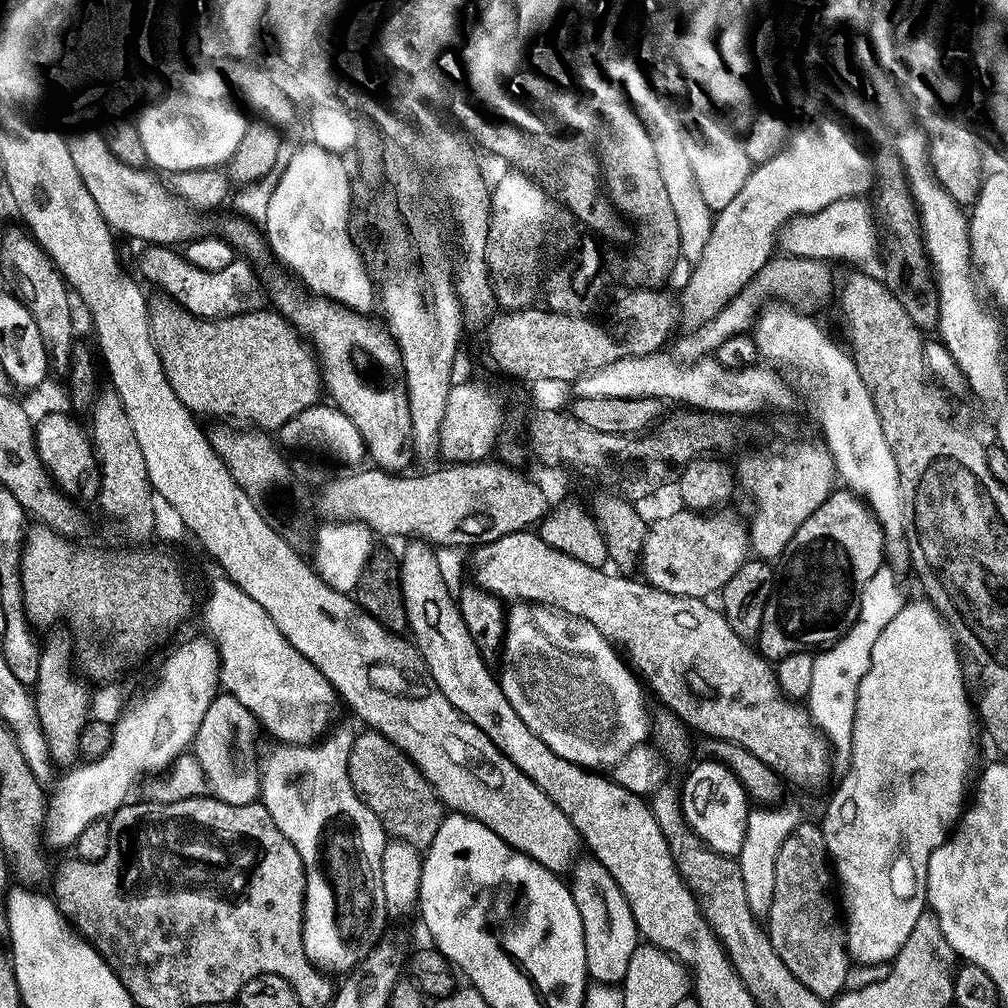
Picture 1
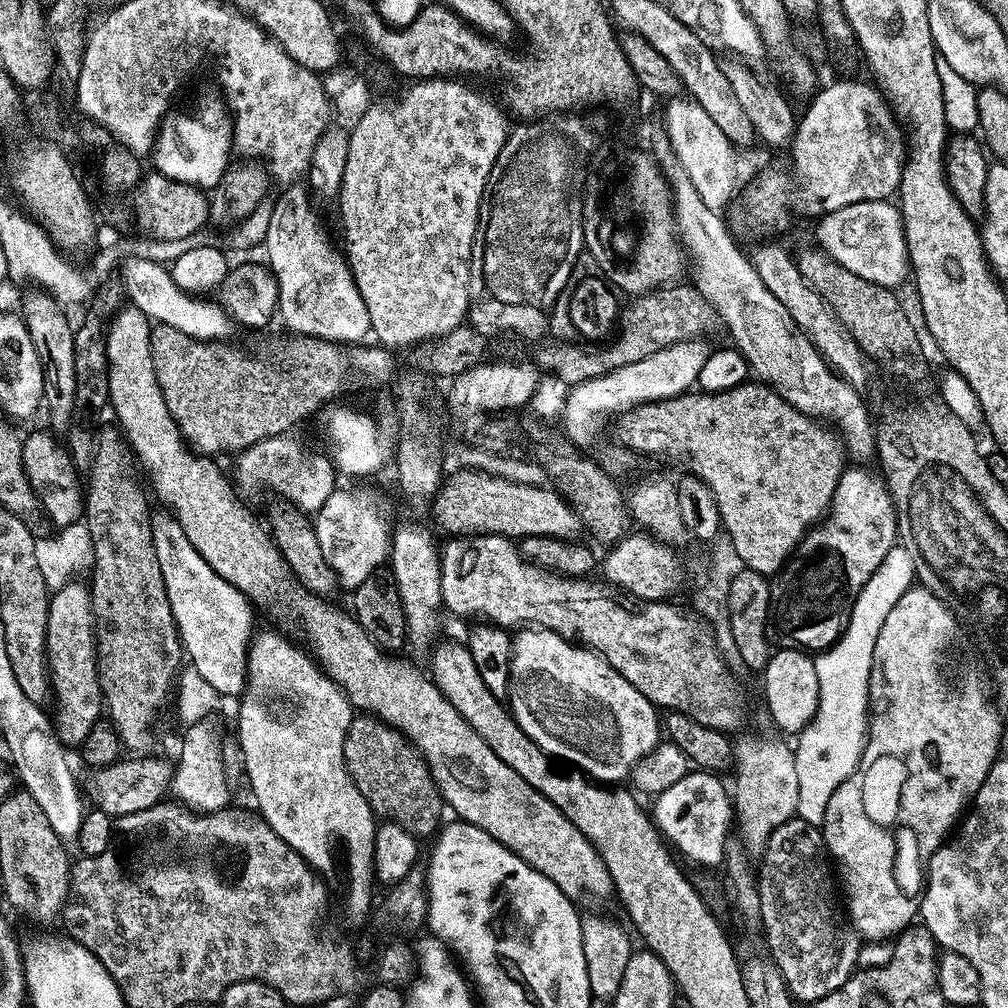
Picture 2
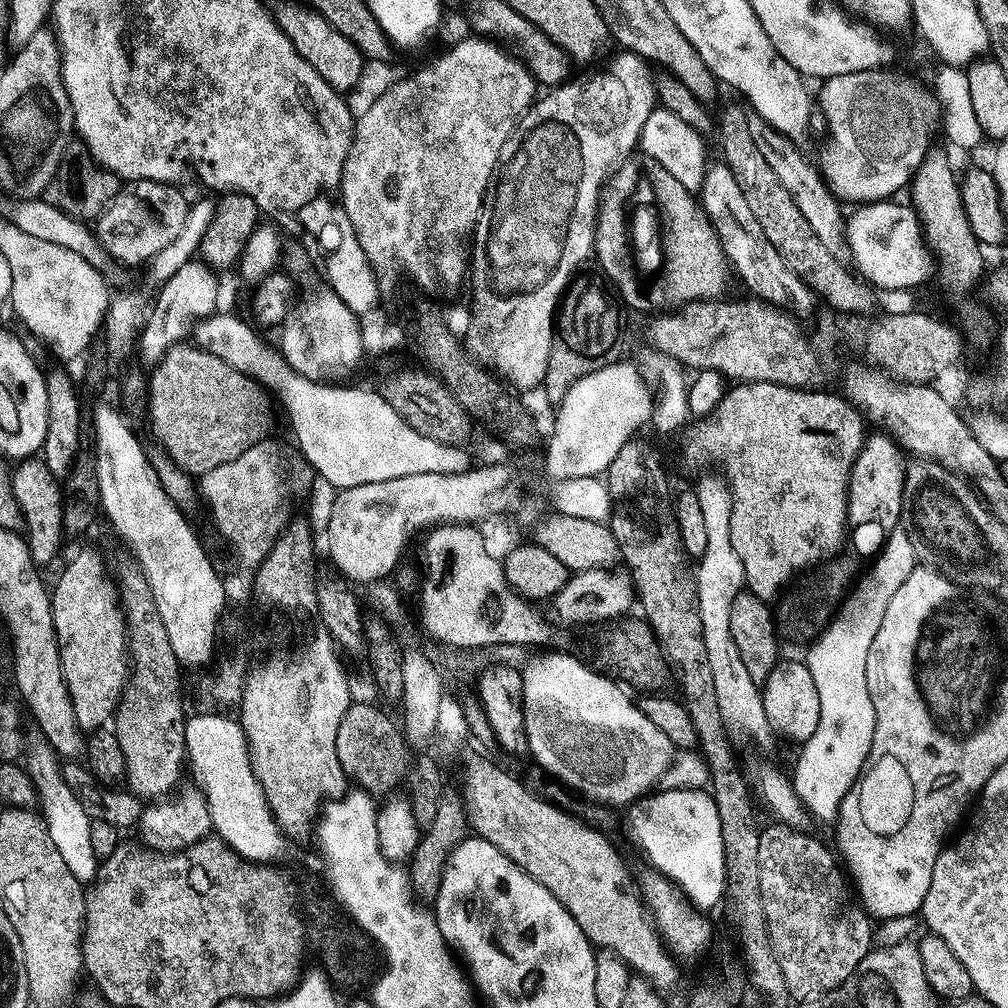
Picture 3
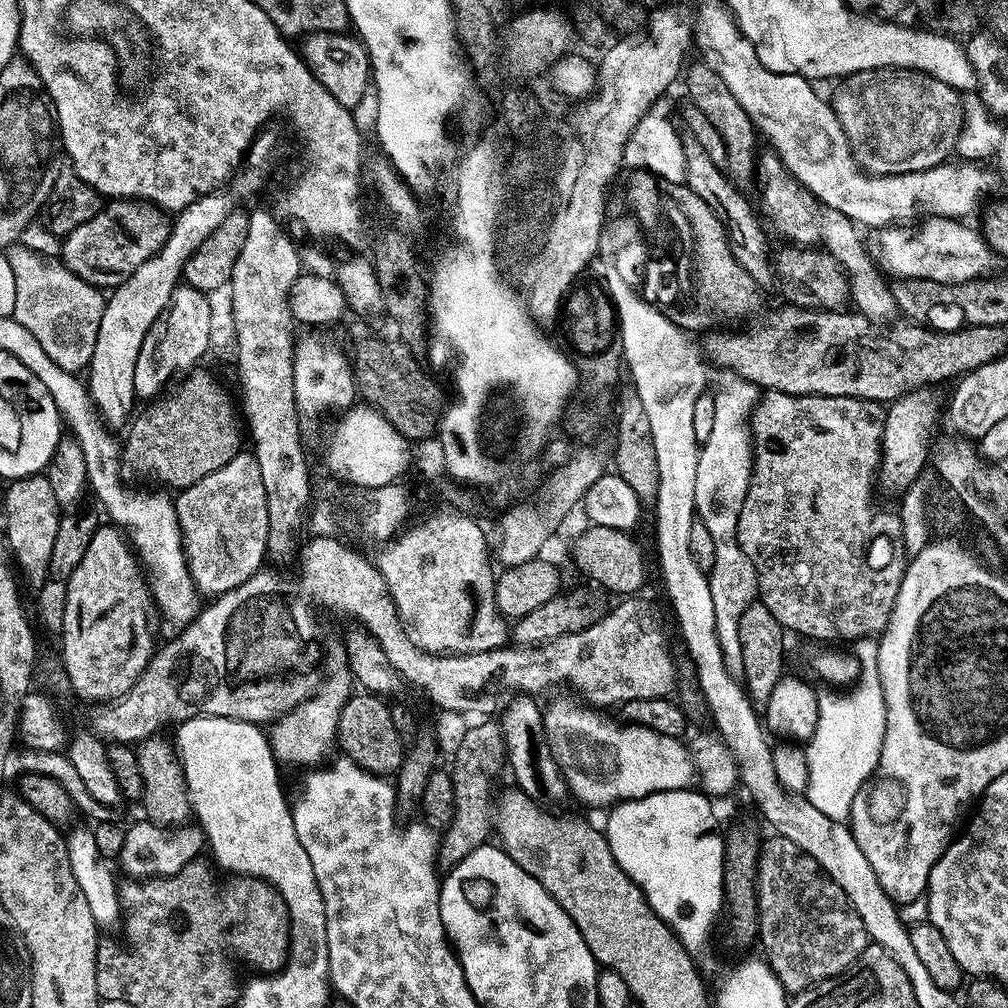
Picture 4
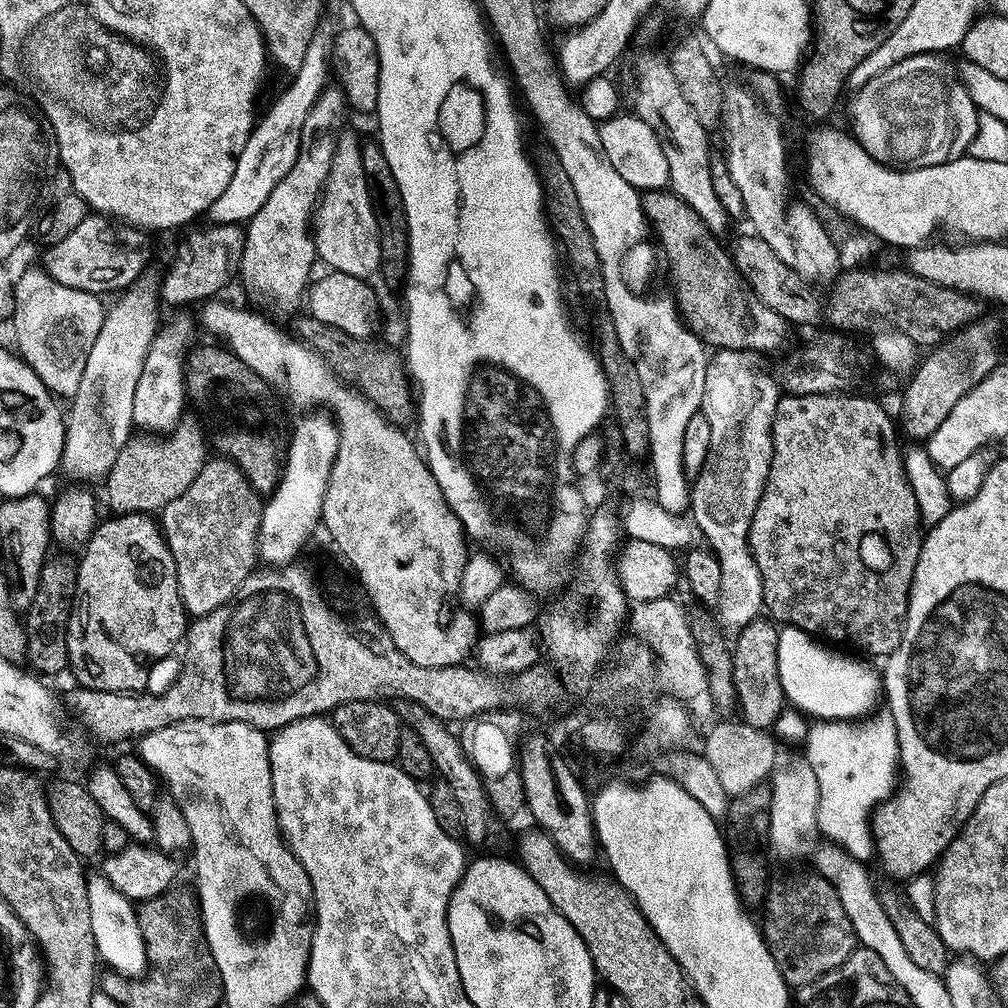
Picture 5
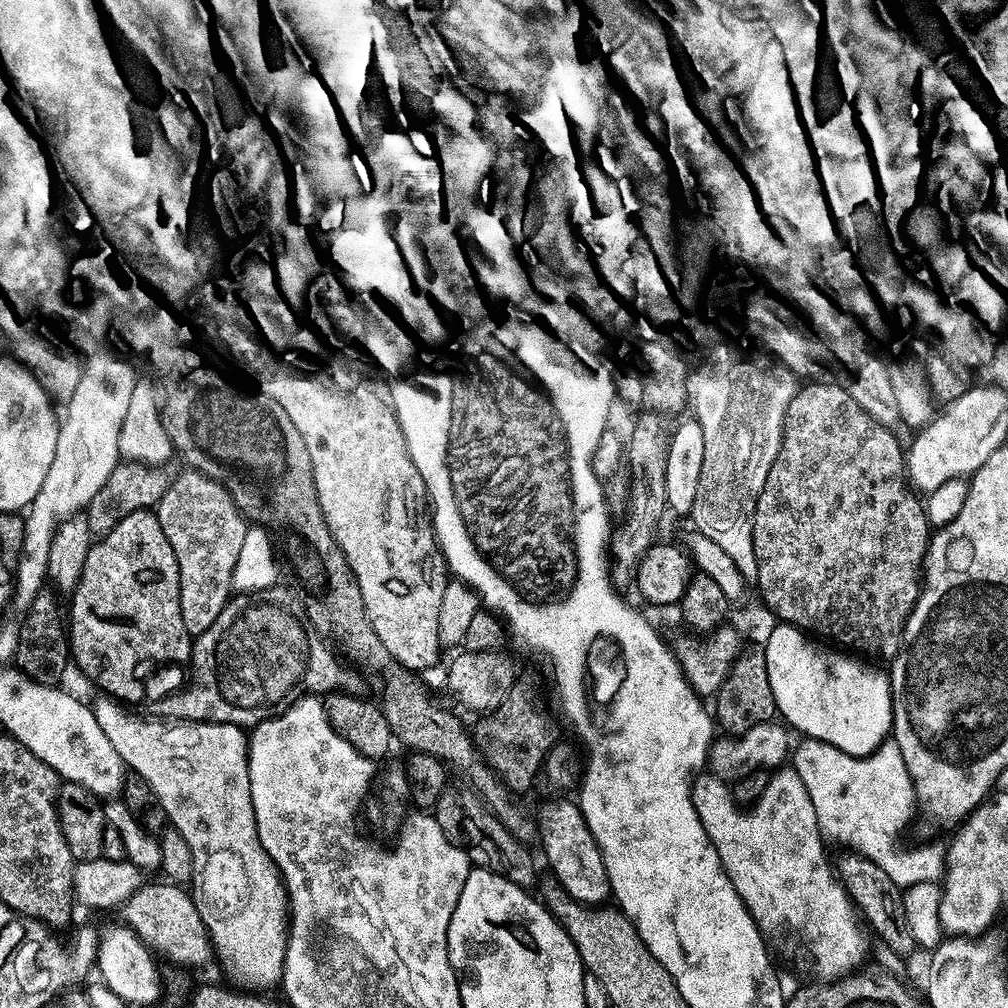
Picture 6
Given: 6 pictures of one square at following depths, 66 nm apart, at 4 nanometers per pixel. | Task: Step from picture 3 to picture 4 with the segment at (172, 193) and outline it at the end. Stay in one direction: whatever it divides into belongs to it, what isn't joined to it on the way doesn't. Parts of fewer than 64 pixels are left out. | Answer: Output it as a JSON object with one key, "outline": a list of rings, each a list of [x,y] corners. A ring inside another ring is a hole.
{"outline":[[[113,199],[111,202],[105,203],[102,210],[95,216],[82,222],[82,226],[78,226],[73,232],[69,232],[67,236],[63,237],[62,263],[75,270],[76,274],[80,275],[86,283],[93,284],[98,289],[117,288],[119,284],[126,282],[126,278],[130,274],[134,274],[134,270],[138,270],[138,266],[142,266],[142,262],[146,262],[154,254],[158,254],[158,250],[166,242],[169,227],[169,217],[156,205],[142,200]]]}

